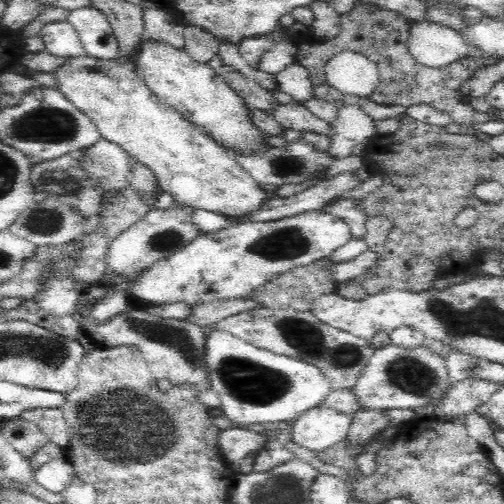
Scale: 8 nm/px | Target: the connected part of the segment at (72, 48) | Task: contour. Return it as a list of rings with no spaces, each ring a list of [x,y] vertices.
[[[68,21],[48,23],[44,27],[42,40],[50,54],[72,59],[89,56],[76,27]]]

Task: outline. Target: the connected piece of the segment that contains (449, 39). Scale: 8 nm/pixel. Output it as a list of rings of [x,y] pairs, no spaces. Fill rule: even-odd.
[[[411,22],[409,51],[420,63],[440,69],[468,56],[468,48],[460,35],[438,25]]]

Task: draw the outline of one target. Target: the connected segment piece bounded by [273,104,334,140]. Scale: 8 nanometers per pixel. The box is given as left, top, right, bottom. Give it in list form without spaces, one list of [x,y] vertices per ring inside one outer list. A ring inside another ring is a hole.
[[[303,104],[280,105],[273,114],[285,129],[297,132],[314,132],[320,134],[321,138],[333,138],[333,127],[331,123],[323,118],[318,118],[310,112]]]

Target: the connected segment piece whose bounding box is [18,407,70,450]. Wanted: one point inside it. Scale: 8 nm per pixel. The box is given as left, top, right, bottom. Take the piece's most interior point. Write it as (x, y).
(52, 422)

